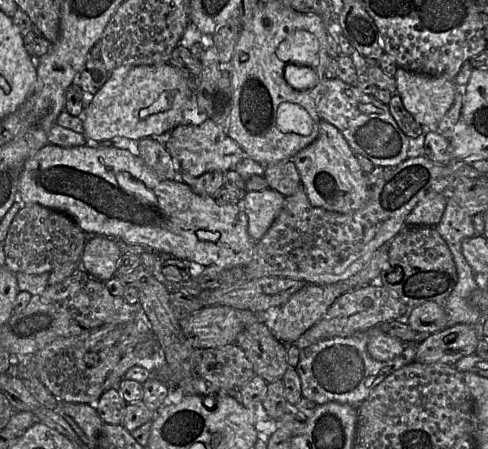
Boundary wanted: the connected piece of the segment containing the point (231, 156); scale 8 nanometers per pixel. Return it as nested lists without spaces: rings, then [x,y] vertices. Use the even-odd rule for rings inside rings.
[[[210,119],[197,125],[175,127],[164,138],[164,146],[177,163],[179,170],[193,177],[201,176],[209,171],[224,173],[235,169],[236,165],[246,157],[241,147],[225,133],[225,130]]]

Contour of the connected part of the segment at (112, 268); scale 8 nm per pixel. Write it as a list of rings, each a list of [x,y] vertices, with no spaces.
[[[88,236],[80,265],[91,277],[105,283],[115,276],[122,255],[116,240],[104,236]]]

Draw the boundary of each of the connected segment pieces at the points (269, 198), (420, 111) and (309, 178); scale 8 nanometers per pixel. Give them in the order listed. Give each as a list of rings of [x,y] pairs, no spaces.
[[[271,188],[249,191],[244,197],[248,234],[258,242],[265,235],[285,203],[286,197]]]
[[[398,67],[395,79],[397,92],[406,110],[421,126],[438,126],[445,113],[452,106],[456,94],[456,82],[444,77],[427,76]]]
[[[320,120],[317,138],[289,160],[294,162],[312,206],[330,212],[349,213],[367,202],[370,186],[366,173],[342,133],[331,123]]]

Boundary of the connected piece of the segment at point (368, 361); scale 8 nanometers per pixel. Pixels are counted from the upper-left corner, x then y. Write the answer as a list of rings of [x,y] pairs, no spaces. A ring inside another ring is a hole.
[[[333,337],[301,348],[295,368],[300,377],[302,397],[321,405],[338,402],[358,407],[387,376],[415,361],[417,344],[406,344],[403,352],[389,361],[373,359],[367,350],[366,337]]]

